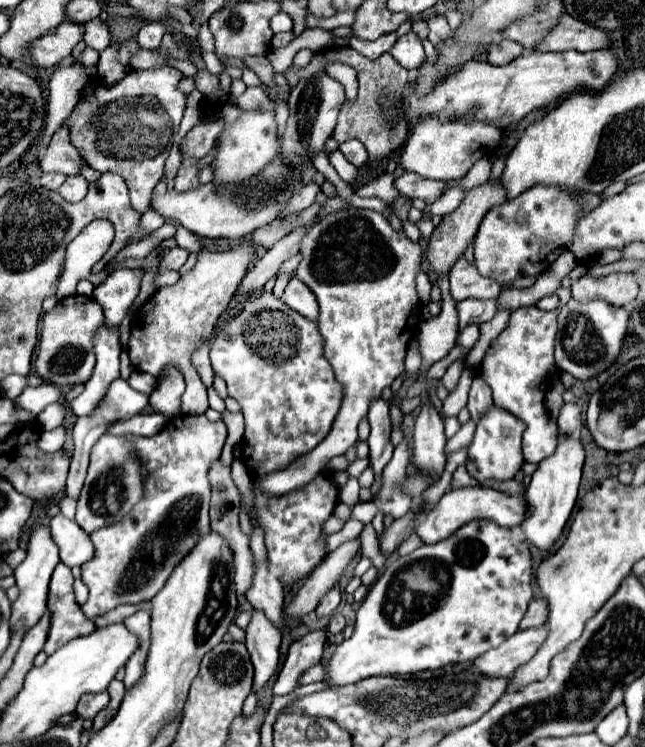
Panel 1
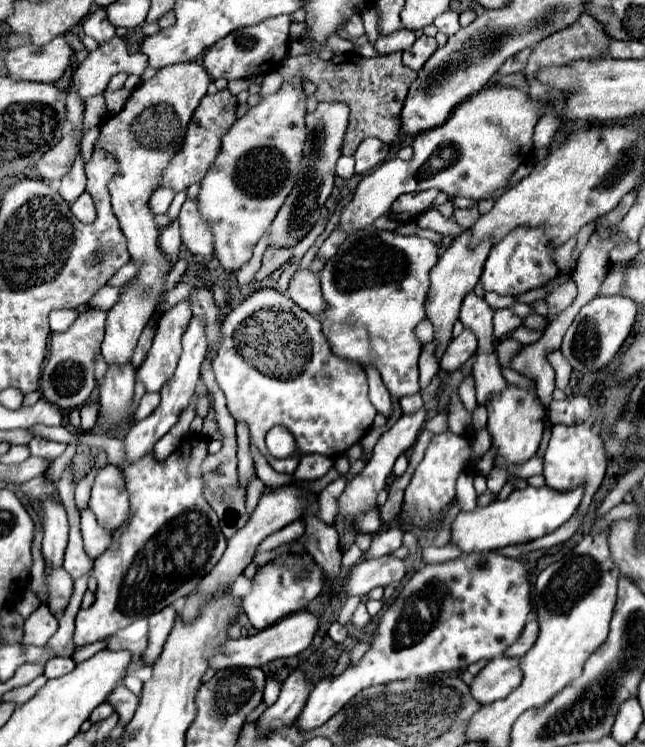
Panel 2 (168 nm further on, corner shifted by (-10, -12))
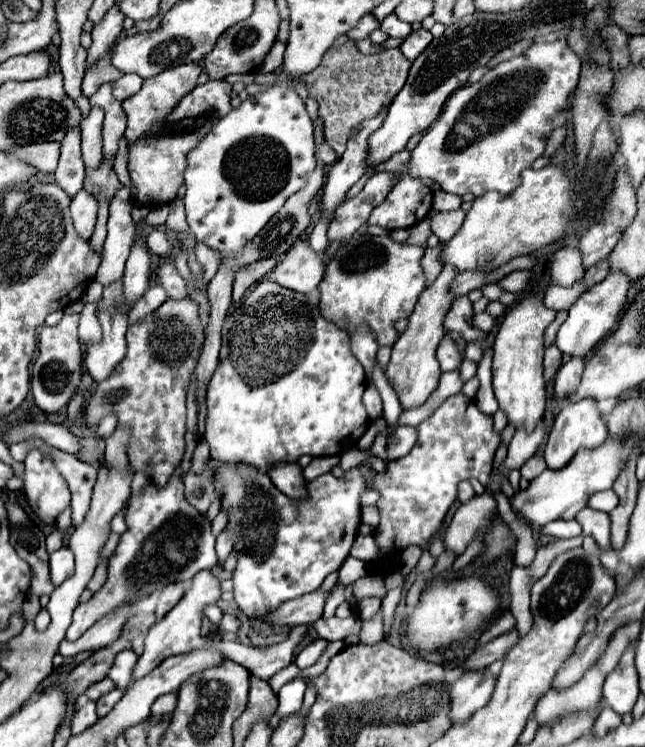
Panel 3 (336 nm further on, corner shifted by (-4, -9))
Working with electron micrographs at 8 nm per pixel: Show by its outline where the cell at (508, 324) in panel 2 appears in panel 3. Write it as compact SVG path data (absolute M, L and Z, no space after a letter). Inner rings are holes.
M478 313L478 315L474 315L474 319L472 319L472 323L478 327L478 329L482 329L482 331L486 331L486 333L490 333L492 331L492 327L496 325L496 317L492 317L490 313Z

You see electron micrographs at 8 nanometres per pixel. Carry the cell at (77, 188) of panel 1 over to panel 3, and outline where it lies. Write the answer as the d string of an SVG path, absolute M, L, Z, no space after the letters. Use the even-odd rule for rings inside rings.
M84 189L72 199L70 205L70 213L74 219L74 227L80 233L80 237L90 239L94 233L94 225L96 225L96 213L98 213L98 201L86 193Z

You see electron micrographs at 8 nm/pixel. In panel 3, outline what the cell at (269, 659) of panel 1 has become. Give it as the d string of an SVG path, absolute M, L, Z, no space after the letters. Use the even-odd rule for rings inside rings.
M362 461L358 467L346 471L344 477L334 477L332 473L324 473L314 481L308 481L308 499L292 501L284 493L280 493L270 481L266 471L248 467L248 465L222 465L218 469L216 485L220 485L222 499L230 505L230 537L234 543L234 551L238 553L238 565L234 571L234 601L240 611L248 619L264 619L268 613L276 611L284 601L302 597L306 593L316 591L328 573L340 569L344 559L350 553L354 537L360 525L360 497L368 489L368 477L362 469L370 465Z

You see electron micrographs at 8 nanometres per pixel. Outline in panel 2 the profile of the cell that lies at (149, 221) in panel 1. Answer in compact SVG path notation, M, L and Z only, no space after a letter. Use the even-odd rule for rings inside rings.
M128 262L128 264L124 264L116 274L114 274L114 278L110 278L108 280L108 286L116 286L116 288L122 288L130 278L134 278L134 274L138 272L138 266L134 264L134 262Z

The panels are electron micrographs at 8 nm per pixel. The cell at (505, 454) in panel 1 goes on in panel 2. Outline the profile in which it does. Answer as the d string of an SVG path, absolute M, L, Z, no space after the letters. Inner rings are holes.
M506 384L506 388L498 394L492 394L486 400L488 408L488 430L492 434L492 446L496 448L496 458L504 458L506 468L512 464L522 464L538 452L542 432L544 432L544 418L546 408L538 400L536 388L518 388L514 384Z

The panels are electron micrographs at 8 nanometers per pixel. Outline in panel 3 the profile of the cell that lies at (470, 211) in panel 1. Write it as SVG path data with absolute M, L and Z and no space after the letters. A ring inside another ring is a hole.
M452 265L442 267L436 281L420 293L414 313L408 319L408 323L410 323L408 329L400 335L400 339L396 341L396 347L392 347L392 359L388 363L386 377L392 383L404 409L422 405L438 385L442 371L440 371L440 365L436 359L436 349L438 349L438 343L442 341L442 337L446 335L444 317L446 317L448 309L452 307L452 301L456 299L456 297L452 297L450 289L448 289L450 281L454 281L456 275L458 273L456 273L456 269L452 269Z

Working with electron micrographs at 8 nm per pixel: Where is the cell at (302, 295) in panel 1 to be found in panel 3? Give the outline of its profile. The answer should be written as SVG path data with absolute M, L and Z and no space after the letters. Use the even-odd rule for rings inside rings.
M296 243L282 263L274 269L274 281L286 289L312 295L324 277L322 259L310 249L308 243Z

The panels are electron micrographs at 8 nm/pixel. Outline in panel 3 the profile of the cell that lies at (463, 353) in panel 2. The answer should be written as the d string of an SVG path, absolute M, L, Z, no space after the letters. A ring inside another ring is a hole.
M448 335L440 341L436 357L440 361L440 369L442 371L456 371L462 363L462 351L458 347L458 343L454 339L450 339Z

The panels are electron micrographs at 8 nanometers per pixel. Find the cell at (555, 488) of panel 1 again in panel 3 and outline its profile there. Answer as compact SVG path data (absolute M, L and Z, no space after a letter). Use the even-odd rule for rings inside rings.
M582 399L576 403L564 405L554 419L554 425L548 433L548 441L544 447L544 459L546 459L548 469L560 469L560 467L568 465L568 461L572 461L572 457L580 449L596 449L604 443L606 437L608 437L608 431L606 431L606 425L602 423L602 419L596 411L596 401Z

